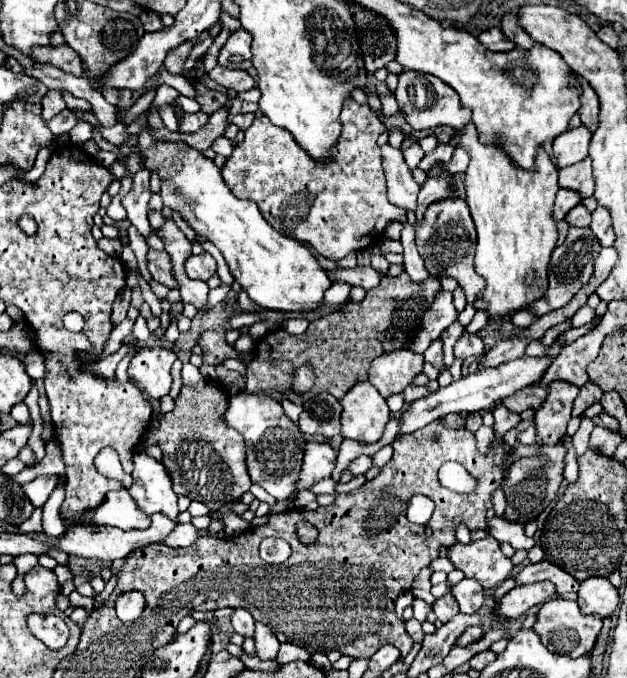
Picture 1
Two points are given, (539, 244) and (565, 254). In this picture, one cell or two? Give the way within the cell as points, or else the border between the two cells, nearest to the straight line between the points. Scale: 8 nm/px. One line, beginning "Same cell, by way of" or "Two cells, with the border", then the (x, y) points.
Two cells, with the border (524, 308), (531, 302), (541, 299), (542, 295), (546, 292), (546, 289), (548, 288), (548, 263), (550, 262), (552, 251), (557, 246)

